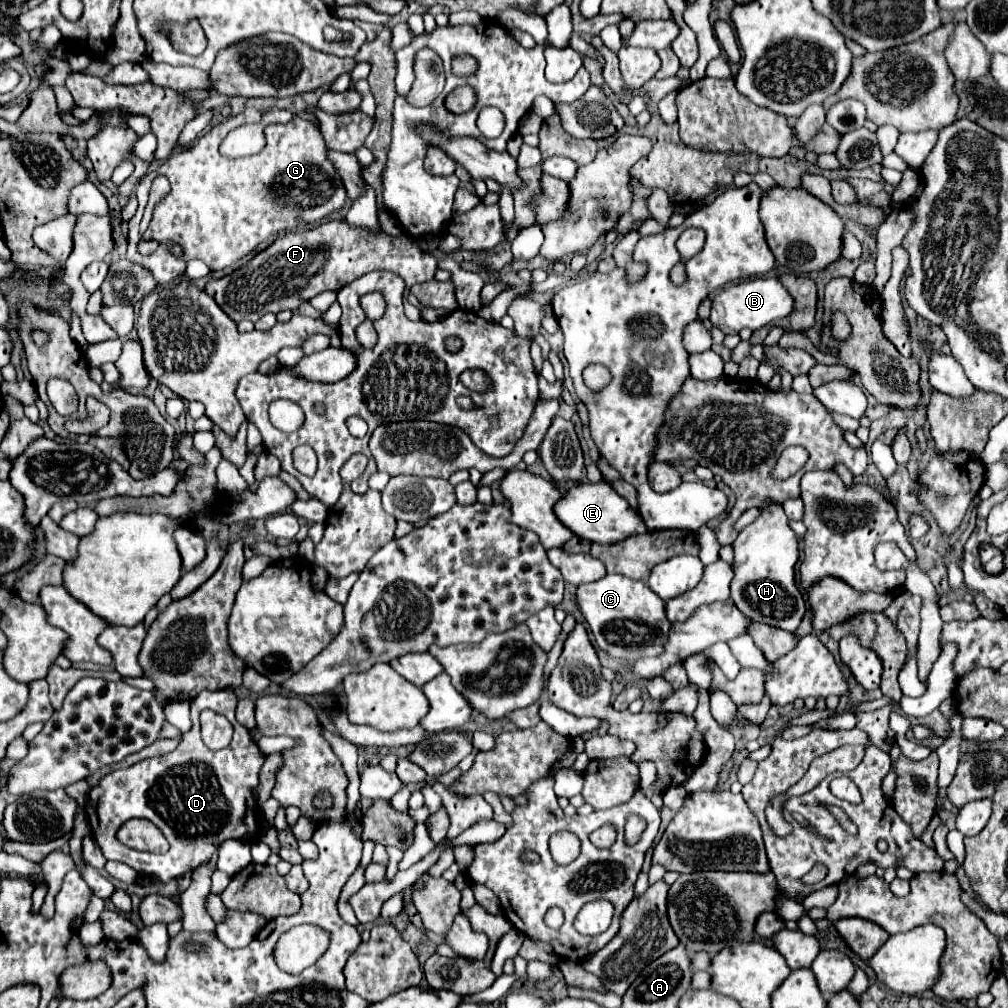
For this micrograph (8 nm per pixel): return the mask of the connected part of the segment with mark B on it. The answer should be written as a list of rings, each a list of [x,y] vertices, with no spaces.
[[[759,277],[759,279],[747,279],[741,283],[733,283],[713,295],[711,301],[711,317],[709,321],[713,327],[721,329],[725,335],[738,334],[741,329],[749,327],[751,331],[785,317],[793,309],[793,299],[787,293],[787,289],[779,283],[777,277]]]

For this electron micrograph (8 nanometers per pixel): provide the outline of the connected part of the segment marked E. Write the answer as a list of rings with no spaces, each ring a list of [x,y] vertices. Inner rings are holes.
[[[583,481],[569,487],[567,493],[555,503],[555,515],[577,537],[595,543],[617,543],[621,539],[647,531],[641,517],[629,509],[627,501],[619,497],[607,481],[599,481],[599,483]]]

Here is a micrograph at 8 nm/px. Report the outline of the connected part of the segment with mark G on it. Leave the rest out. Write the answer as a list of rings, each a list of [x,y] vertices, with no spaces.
[[[245,107],[241,113],[229,115],[225,121],[213,125],[211,131],[207,131],[207,135],[203,135],[191,149],[173,153],[173,155],[159,167],[157,173],[159,173],[159,175],[165,175],[165,177],[169,179],[171,191],[169,191],[169,195],[165,195],[165,197],[155,205],[155,209],[153,209],[153,219],[151,219],[151,223],[149,223],[149,229],[141,235],[141,239],[143,239],[143,241],[175,241],[175,243],[179,243],[179,245],[185,249],[185,255],[183,255],[181,259],[175,259],[171,253],[165,251],[165,247],[161,247],[159,251],[153,251],[151,255],[141,255],[141,253],[137,251],[137,247],[133,247],[133,243],[131,243],[131,247],[127,249],[127,259],[135,261],[135,263],[141,263],[145,269],[149,269],[149,271],[155,275],[155,279],[157,279],[159,283],[169,285],[169,283],[177,283],[177,281],[183,277],[183,273],[185,273],[185,263],[187,263],[189,259],[201,259],[201,261],[205,261],[211,269],[223,269],[223,267],[227,267],[227,265],[239,261],[241,257],[245,257],[245,255],[249,255],[249,253],[257,253],[257,247],[259,247],[261,243],[265,243],[271,235],[281,233],[281,231],[287,231],[287,229],[293,229],[293,227],[299,227],[299,225],[315,223],[315,221],[319,221],[319,219],[327,217],[329,213],[333,213],[333,211],[337,211],[337,209],[343,207],[343,203],[345,203],[345,189],[343,189],[343,183],[339,183],[339,175],[335,175],[335,169],[331,167],[331,163],[329,163],[327,157],[325,157],[327,147],[325,147],[325,141],[323,141],[321,133],[319,133],[319,127],[317,127],[315,123],[311,123],[311,121],[305,121],[305,119],[301,119],[301,117],[293,117],[293,119],[291,119],[289,123],[285,123],[285,125],[269,125],[269,127],[265,127],[265,147],[263,147],[257,155],[239,157],[239,159],[229,159],[229,157],[223,157],[223,155],[219,153],[219,145],[221,145],[221,141],[225,139],[225,135],[227,135],[231,129],[241,127],[241,125],[249,125],[249,123],[259,123],[259,117],[261,117],[261,115],[259,115],[257,109]]]

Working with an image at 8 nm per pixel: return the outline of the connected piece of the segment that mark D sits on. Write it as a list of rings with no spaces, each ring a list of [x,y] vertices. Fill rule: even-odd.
[[[201,691],[191,701],[191,723],[193,727],[181,735],[175,751],[163,757],[151,757],[139,761],[127,769],[117,769],[101,777],[97,787],[89,791],[87,819],[91,833],[101,847],[103,855],[113,861],[131,865],[137,873],[155,877],[159,881],[177,879],[199,865],[207,863],[217,843],[227,839],[253,839],[257,825],[257,803],[253,789],[259,783],[259,769],[263,765],[263,753],[243,725],[235,719],[237,697],[233,691]],[[211,709],[225,715],[235,733],[225,749],[211,751],[201,741],[199,713]],[[131,817],[145,817],[153,821],[169,841],[165,855],[141,853],[125,847],[117,839],[119,827]]]

